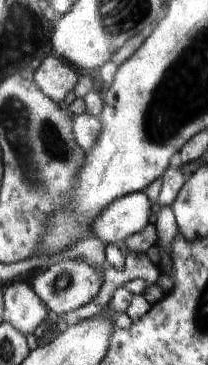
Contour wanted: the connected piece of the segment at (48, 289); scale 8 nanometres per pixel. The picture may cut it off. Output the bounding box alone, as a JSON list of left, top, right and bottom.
[31,260,105,316]

